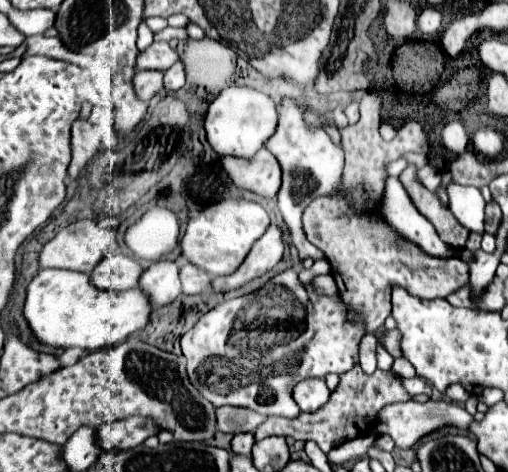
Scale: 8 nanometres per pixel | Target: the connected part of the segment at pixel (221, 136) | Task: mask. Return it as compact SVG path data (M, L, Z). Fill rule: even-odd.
M230 86L224 88L210 102L204 118L204 130L206 130L206 140L214 152L250 158L256 154L256 150L264 148L264 142L274 134L276 122L278 122L278 112L270 96L254 88Z

